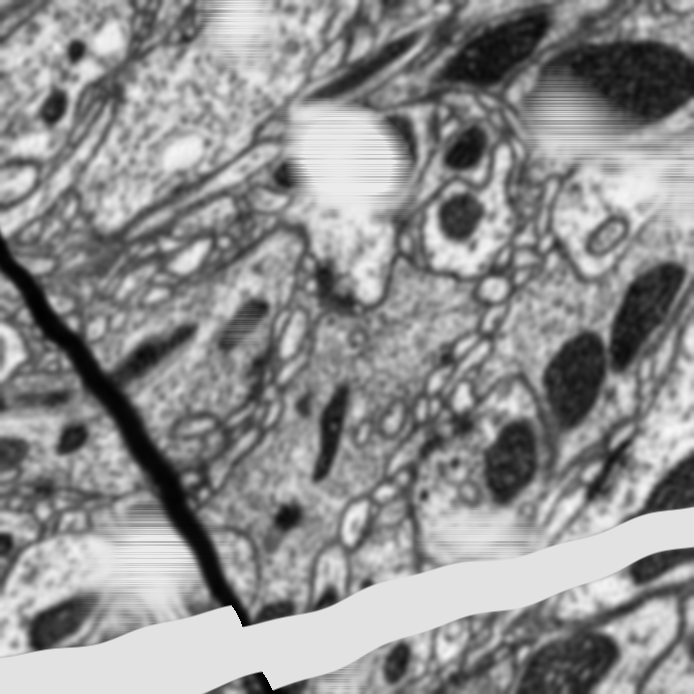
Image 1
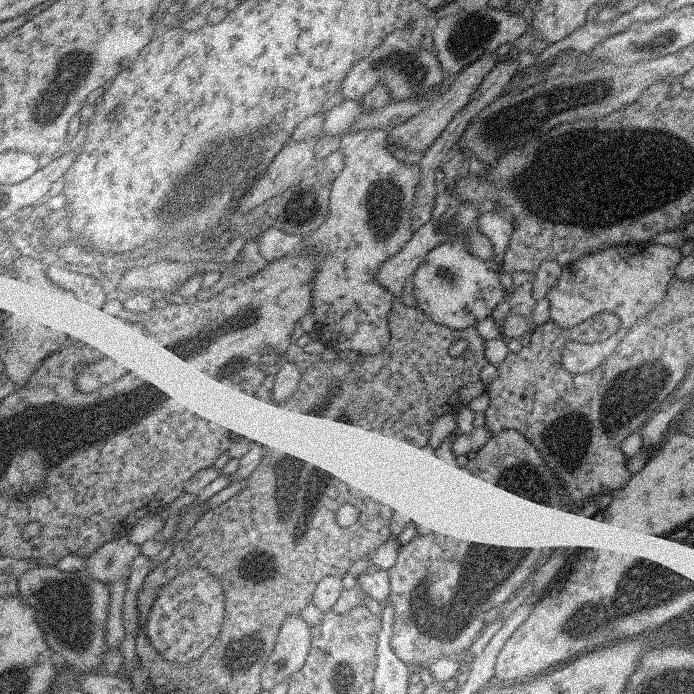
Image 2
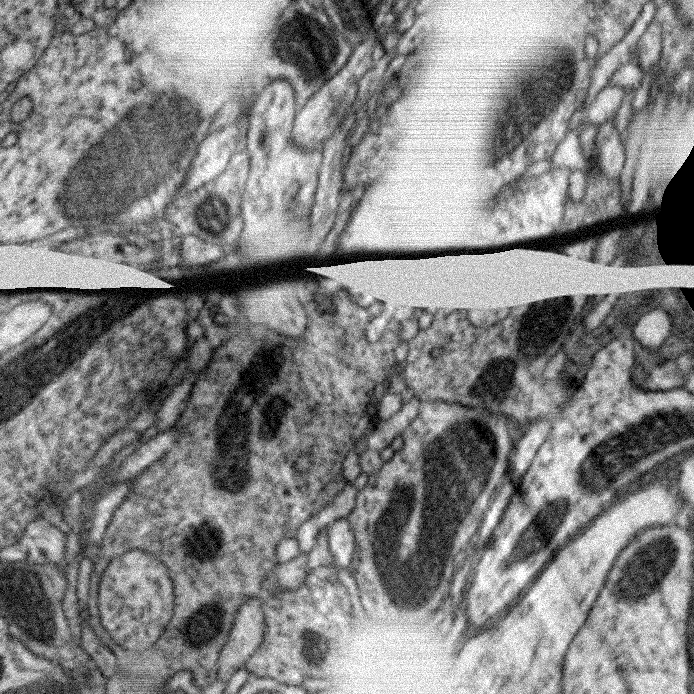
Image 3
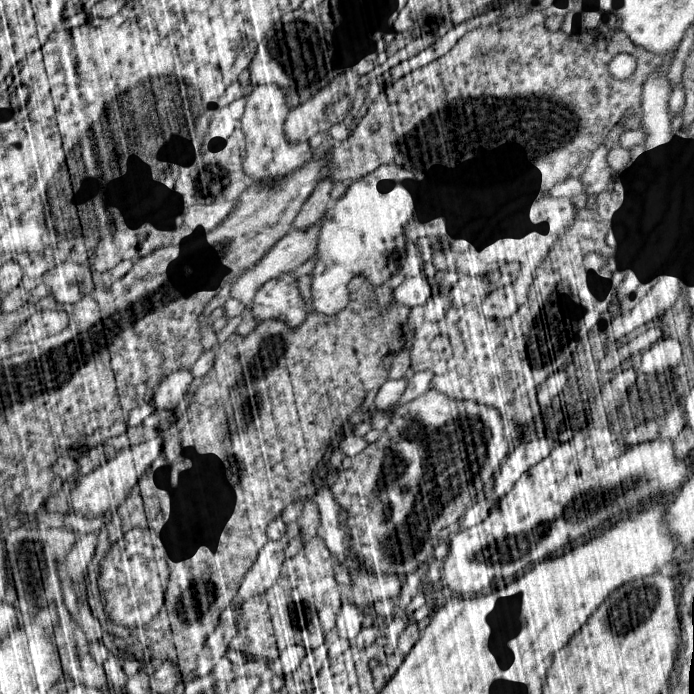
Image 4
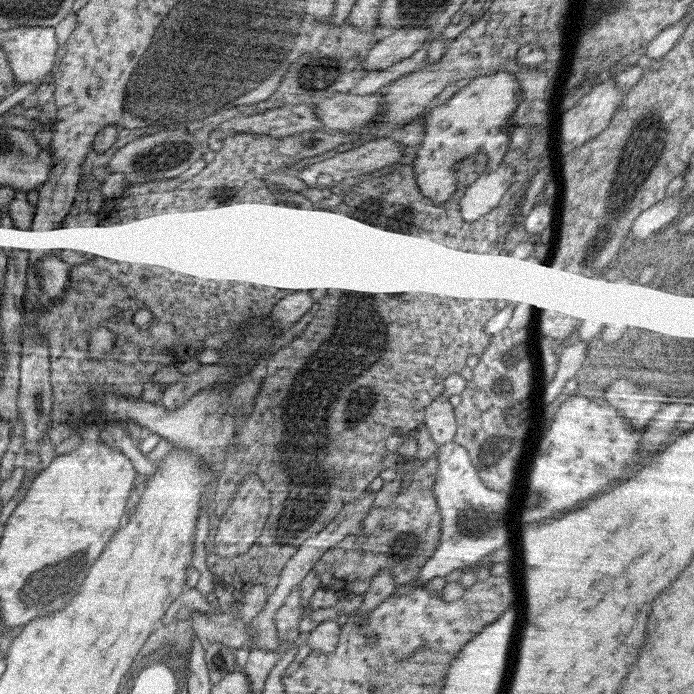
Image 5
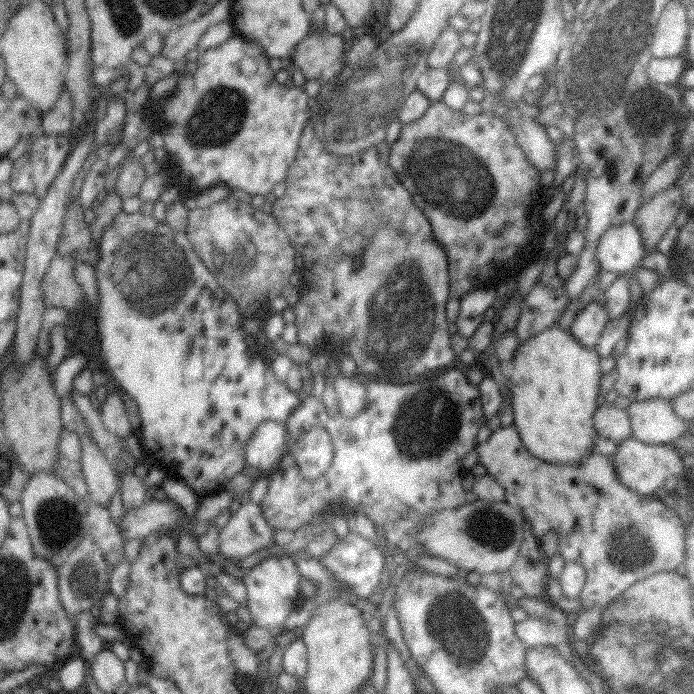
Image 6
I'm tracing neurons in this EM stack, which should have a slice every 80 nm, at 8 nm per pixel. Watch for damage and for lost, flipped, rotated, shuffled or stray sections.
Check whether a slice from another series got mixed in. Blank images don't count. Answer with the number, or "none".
6

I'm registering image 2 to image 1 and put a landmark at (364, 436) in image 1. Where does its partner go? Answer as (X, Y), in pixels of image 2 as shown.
(344, 520)

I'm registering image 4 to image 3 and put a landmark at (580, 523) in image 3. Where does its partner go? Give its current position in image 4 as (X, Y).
(560, 552)

